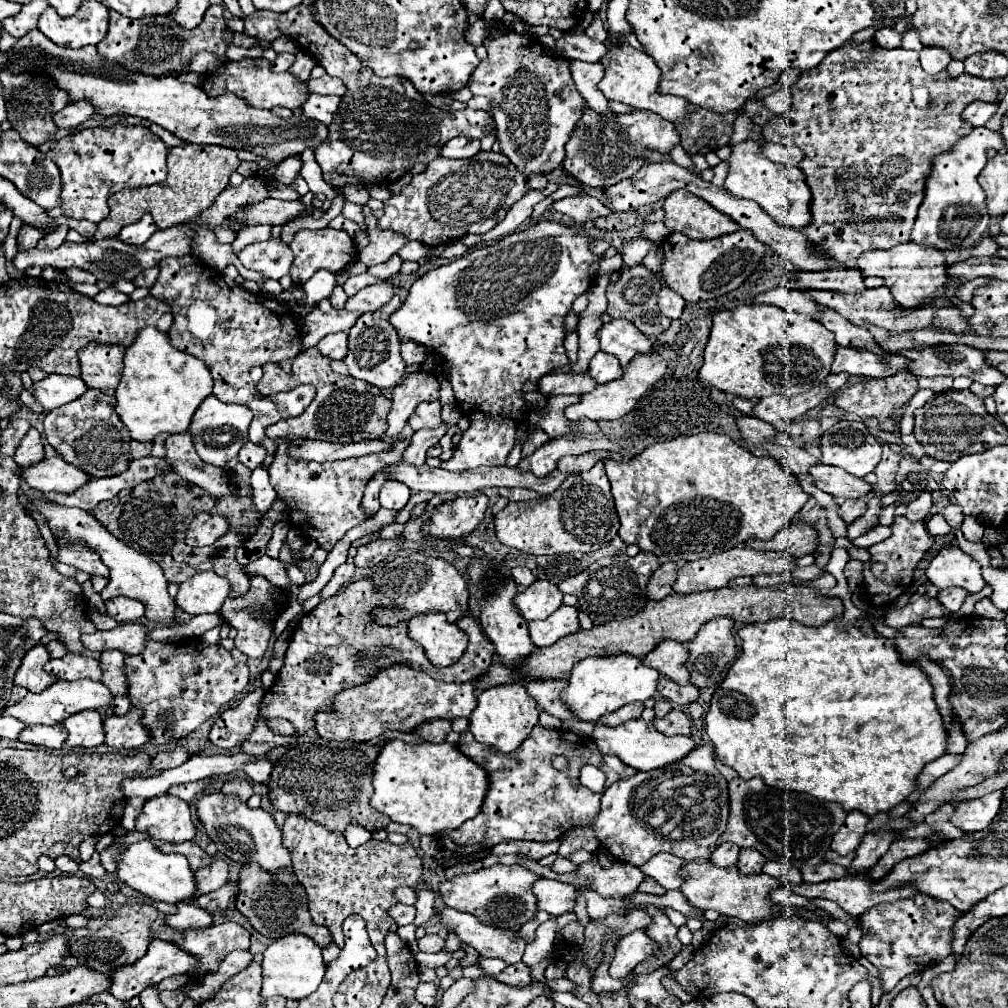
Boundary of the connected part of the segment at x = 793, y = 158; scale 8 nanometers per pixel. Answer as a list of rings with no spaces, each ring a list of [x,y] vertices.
[[[764,143],[762,151],[768,159],[782,165],[798,165],[804,159],[804,153],[798,147],[786,147],[780,143]]]

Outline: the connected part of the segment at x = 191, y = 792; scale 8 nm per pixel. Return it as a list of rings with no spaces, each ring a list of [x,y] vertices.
[[[202,779],[202,781],[196,781],[196,783],[184,783],[184,785],[174,785],[168,789],[168,793],[172,795],[178,795],[180,799],[184,801],[190,801],[194,799],[200,791],[204,791],[206,787],[210,787],[210,781],[208,779]]]

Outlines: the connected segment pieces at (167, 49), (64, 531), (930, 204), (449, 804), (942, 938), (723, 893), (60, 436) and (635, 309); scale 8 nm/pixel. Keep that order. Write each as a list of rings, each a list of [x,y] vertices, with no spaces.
[[[210,5],[204,13],[202,23],[196,29],[182,29],[174,21],[170,21],[166,15],[156,17],[144,17],[144,19],[128,19],[124,15],[118,15],[116,11],[110,11],[110,29],[106,39],[98,45],[98,53],[106,59],[118,61],[130,71],[140,71],[146,75],[162,77],[170,71],[184,71],[190,59],[198,51],[210,51],[216,53],[226,61],[226,43],[222,41],[222,33],[226,29],[226,19],[222,15],[220,5]]]
[[[42,499],[32,501],[32,505],[36,511],[40,511],[48,519],[48,527],[58,537],[60,545],[84,541],[84,543],[88,543],[88,547],[92,547],[96,553],[100,553],[104,565],[110,569],[110,583],[100,593],[104,601],[108,601],[112,597],[120,597],[120,595],[130,597],[130,599],[140,601],[146,607],[144,615],[148,617],[148,621],[164,623],[164,625],[176,625],[176,615],[174,615],[176,605],[174,605],[174,599],[168,595],[168,589],[166,589],[168,581],[166,581],[158,563],[148,559],[148,555],[142,555],[142,553],[130,549],[128,545],[124,545],[108,529],[104,529],[90,513],[86,513],[82,509],[66,509],[66,507],[60,507],[56,503],[42,501]]]
[[[974,127],[972,133],[958,139],[950,151],[932,159],[932,173],[924,185],[924,201],[910,235],[912,243],[932,245],[944,251],[948,265],[970,257],[970,249],[986,235],[990,221],[986,211],[986,195],[976,177],[986,165],[986,149],[1000,145],[1002,137],[998,133],[986,127]]]
[[[390,739],[380,747],[372,771],[374,795],[370,805],[396,823],[410,825],[420,833],[436,835],[460,827],[480,813],[488,791],[488,773],[466,759],[450,743],[406,743]]]
[[[914,895],[912,899],[882,903],[860,917],[864,935],[858,945],[862,955],[878,967],[882,987],[890,991],[902,977],[922,971],[926,965],[940,963],[952,953],[952,923],[956,923],[961,915],[950,903],[932,899],[928,895]]]
[[[690,861],[682,867],[680,877],[684,879],[680,891],[684,895],[684,899],[692,905],[698,907],[702,911],[706,909],[714,909],[720,915],[728,915],[728,917],[736,917],[742,919],[746,923],[754,923],[756,919],[768,917],[772,911],[772,901],[768,899],[768,893],[778,885],[776,879],[768,877],[768,875],[740,875],[738,867],[714,867],[710,861]]]
[[[88,389],[80,399],[50,411],[44,419],[44,433],[48,443],[60,453],[66,463],[88,471],[92,477],[112,477],[126,469],[130,461],[130,441],[124,423],[114,413],[114,395]]]
[[[638,265],[632,269],[620,269],[620,271],[610,275],[610,285],[606,291],[606,299],[608,299],[608,311],[606,313],[612,319],[628,319],[630,323],[640,327],[640,331],[646,337],[654,339],[658,333],[662,333],[664,329],[670,327],[670,319],[660,315],[660,309],[656,305],[660,289],[662,289],[662,281],[658,279],[658,275],[652,273],[650,269],[646,269],[644,265]]]

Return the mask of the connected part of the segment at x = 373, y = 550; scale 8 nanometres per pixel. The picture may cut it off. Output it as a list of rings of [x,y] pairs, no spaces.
[[[402,537],[392,539],[392,541],[384,541],[384,539],[374,539],[368,545],[360,545],[358,553],[354,557],[354,565],[356,567],[374,567],[378,563],[382,563],[384,559],[388,559],[390,555],[394,555],[398,551],[398,543],[402,543]]]

